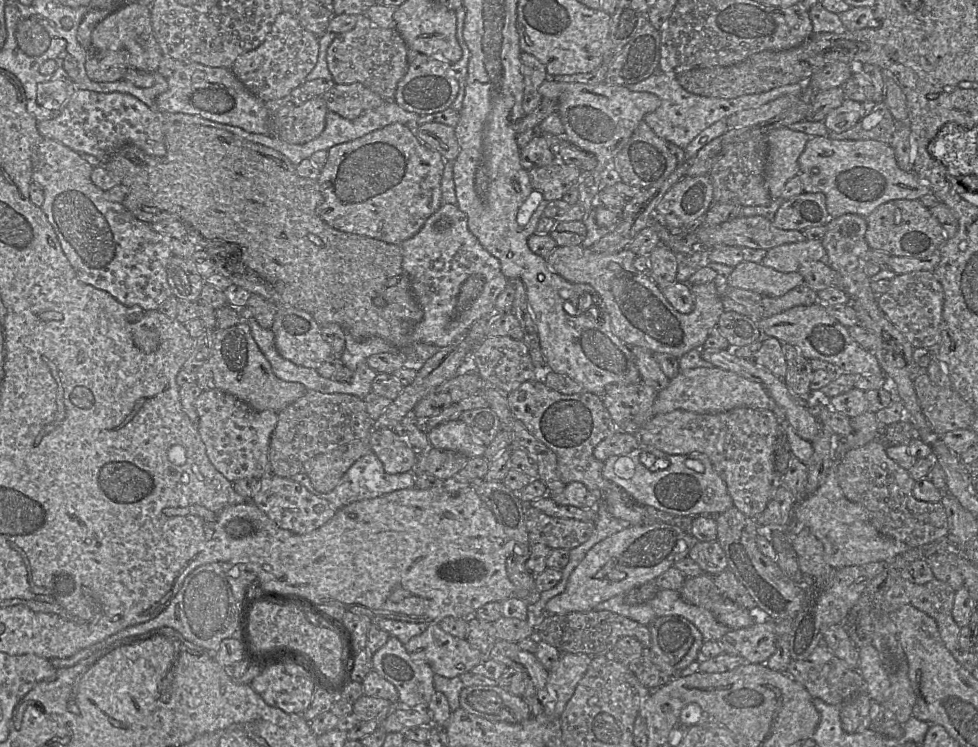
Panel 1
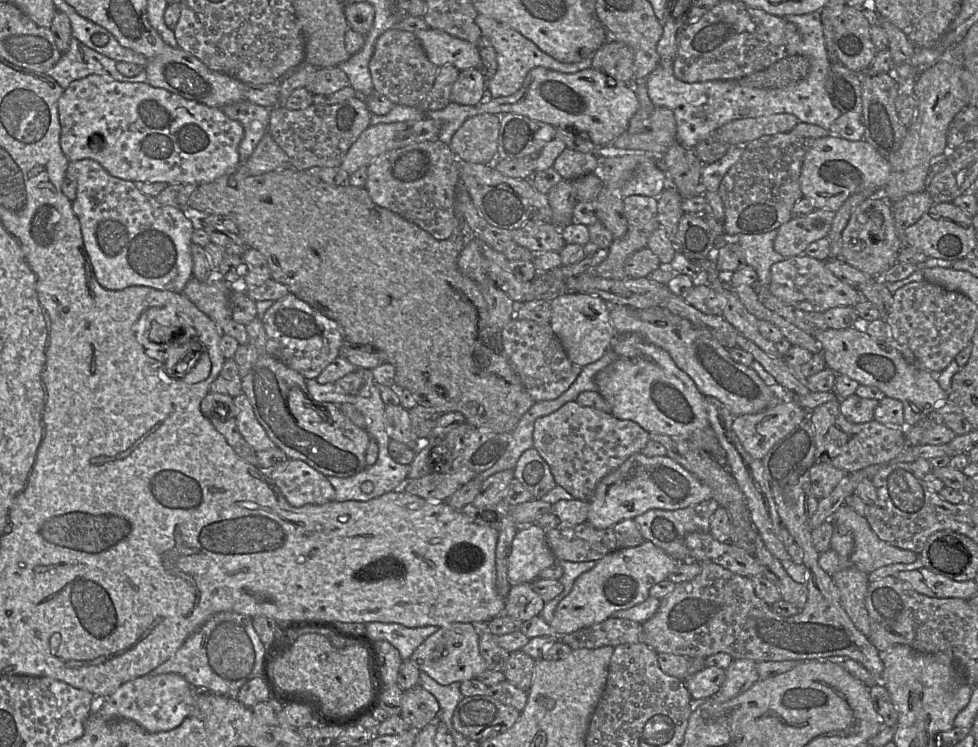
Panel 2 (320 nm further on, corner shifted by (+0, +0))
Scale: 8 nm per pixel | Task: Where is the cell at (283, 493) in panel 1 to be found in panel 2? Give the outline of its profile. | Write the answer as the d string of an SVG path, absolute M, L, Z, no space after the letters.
M289 459L265 471L295 508L308 504L323 505L335 499L335 490L327 477L302 460Z

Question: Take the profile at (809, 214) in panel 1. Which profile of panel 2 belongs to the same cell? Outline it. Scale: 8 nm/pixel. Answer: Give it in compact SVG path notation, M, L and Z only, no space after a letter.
M814 209L812 212L791 218L777 229L774 249L786 259L805 255L807 247L828 236L836 212Z

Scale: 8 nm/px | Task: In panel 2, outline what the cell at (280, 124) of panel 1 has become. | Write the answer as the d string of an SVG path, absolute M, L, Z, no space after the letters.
M361 96L334 105L312 104L302 110L289 110L278 105L270 109L267 132L288 156L294 169L307 171L312 167L339 168L349 148L371 126L371 116Z

